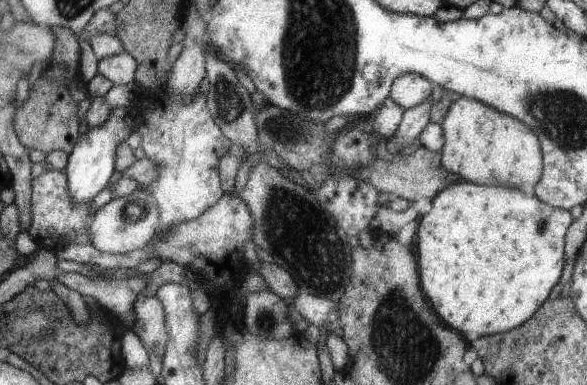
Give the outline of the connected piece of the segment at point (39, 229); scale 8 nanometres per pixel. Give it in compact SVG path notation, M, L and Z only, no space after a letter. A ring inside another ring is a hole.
M48 169L32 179L31 192L31 222L28 230L31 238L39 248L58 254L64 245L68 244L88 244L89 224L94 214L89 210L92 202L85 202L81 206L73 206L66 174L61 170Z

